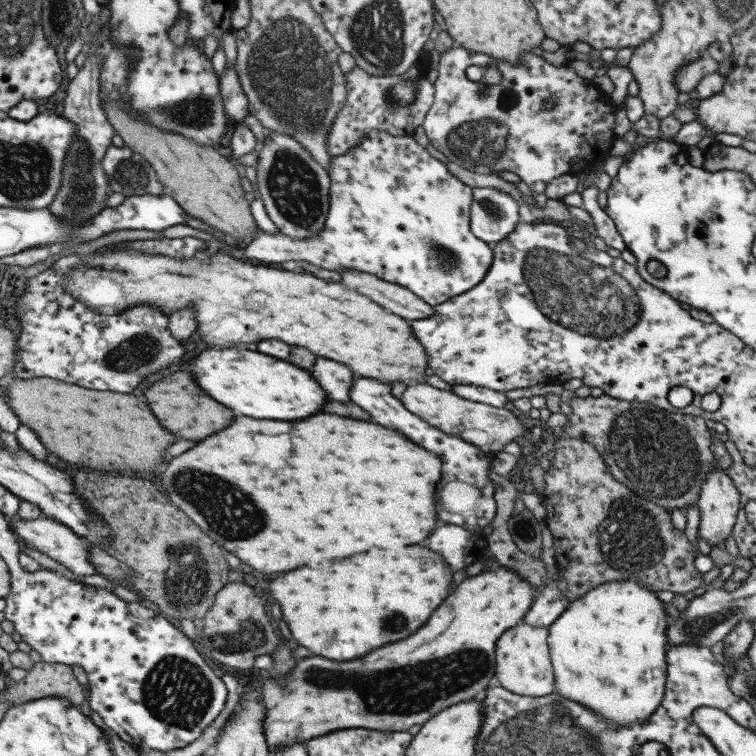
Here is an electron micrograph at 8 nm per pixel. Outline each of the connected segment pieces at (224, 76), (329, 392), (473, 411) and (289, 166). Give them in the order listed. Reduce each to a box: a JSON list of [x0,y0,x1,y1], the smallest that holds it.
[[220,67,249,124],[310,357,357,402],[399,382,524,455],[257,131,330,238]]

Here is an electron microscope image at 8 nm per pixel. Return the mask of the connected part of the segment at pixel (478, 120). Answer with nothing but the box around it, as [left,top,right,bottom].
[422,46,619,195]

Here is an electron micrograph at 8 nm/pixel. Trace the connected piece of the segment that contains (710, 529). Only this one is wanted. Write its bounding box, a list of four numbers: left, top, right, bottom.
[697,468,742,546]

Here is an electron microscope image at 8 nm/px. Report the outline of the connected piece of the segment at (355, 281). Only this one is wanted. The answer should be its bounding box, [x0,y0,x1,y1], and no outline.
[340,270,437,321]

